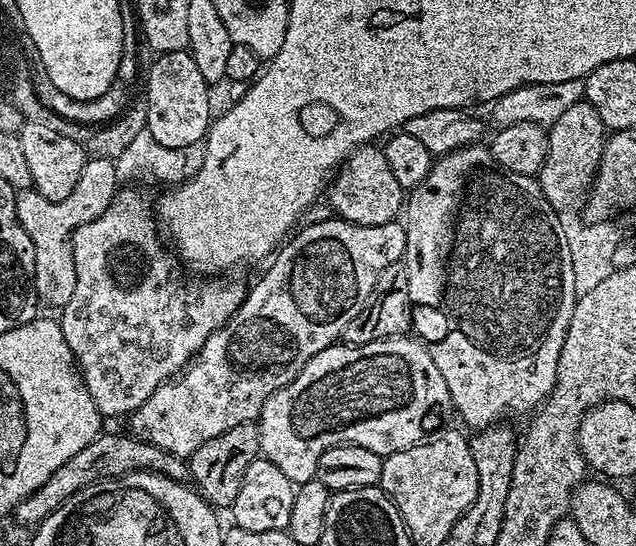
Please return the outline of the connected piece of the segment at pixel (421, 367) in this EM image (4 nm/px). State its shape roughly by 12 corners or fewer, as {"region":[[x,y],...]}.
{"region":[[407,334],[320,350],[266,399],[258,447],[297,486],[320,454],[437,433],[448,386]]}

